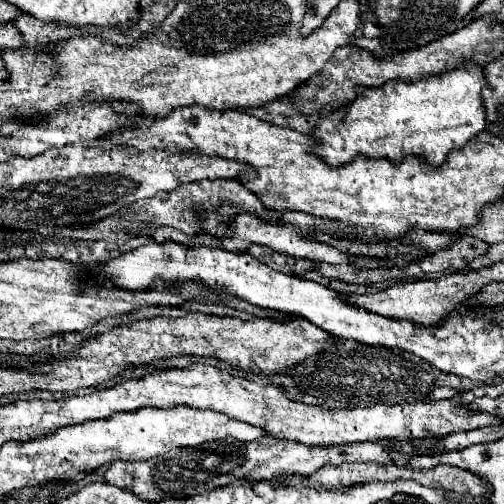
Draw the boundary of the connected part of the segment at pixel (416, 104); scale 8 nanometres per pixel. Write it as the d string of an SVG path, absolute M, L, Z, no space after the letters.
M465 64L461 68L425 80L413 80L413 82L391 80L381 88L357 88L355 102L347 104L341 112L339 110L331 112L329 116L321 118L319 124L315 126L313 136L321 140L317 154L331 166L351 162L357 154L369 158L389 158L395 162L401 162L403 158L415 154L425 158L431 166L437 166L445 160L445 156L451 150L465 146L477 132L485 130L485 110L481 100L481 88L485 86L483 82L485 82L483 68L475 64Z

